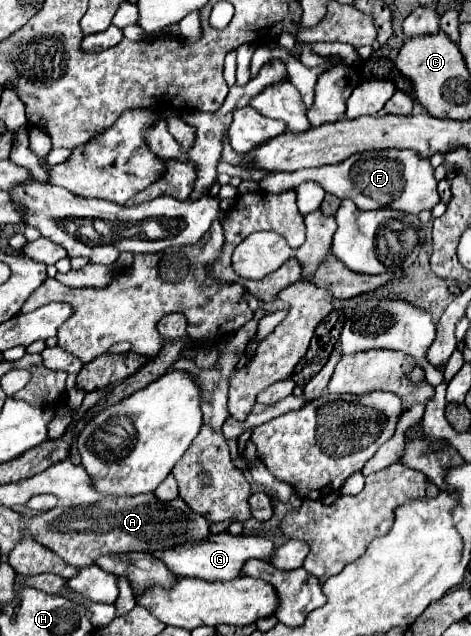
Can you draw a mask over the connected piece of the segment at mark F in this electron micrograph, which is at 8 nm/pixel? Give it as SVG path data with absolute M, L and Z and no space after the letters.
M381 150L381 152L365 152L355 156L353 160L345 160L333 166L307 168L295 172L275 172L259 182L265 192L287 192L295 190L303 182L319 182L327 192L349 198L357 204L359 210L381 210L393 208L407 214L419 214L421 210L431 210L440 202L437 191L438 181L434 177L434 168L429 160L419 158L413 150Z

